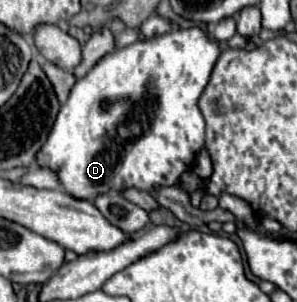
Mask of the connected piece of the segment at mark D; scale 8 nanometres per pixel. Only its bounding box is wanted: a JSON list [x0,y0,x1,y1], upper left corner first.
[36,27,220,199]

